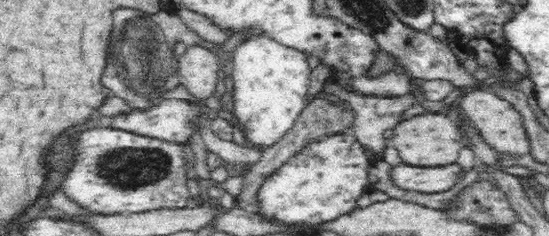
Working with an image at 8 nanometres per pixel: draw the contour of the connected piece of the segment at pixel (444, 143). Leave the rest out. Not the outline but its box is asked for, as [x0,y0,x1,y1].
[389,112,464,167]

